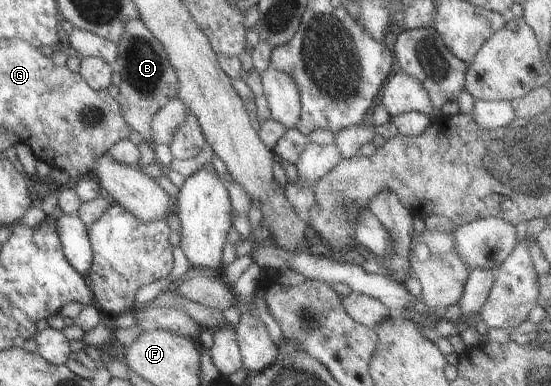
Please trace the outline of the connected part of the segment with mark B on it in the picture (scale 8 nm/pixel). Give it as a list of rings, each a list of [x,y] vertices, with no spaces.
[[[128,18],[124,22],[122,36],[117,43],[117,56],[113,65],[120,75],[118,96],[115,100],[120,104],[122,117],[130,130],[136,131],[142,142],[154,149],[150,134],[150,122],[154,114],[176,96],[178,78],[174,68],[168,62],[166,52],[160,42],[152,36],[148,28],[138,18]]]

